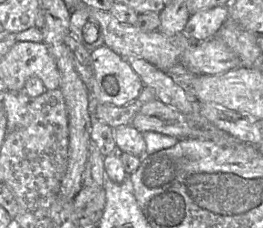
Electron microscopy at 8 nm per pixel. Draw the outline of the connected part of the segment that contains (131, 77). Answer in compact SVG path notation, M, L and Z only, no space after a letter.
M106 45L91 52L92 68L95 78L92 89L94 102L125 106L134 101L142 91L144 84L140 76L133 70L129 62Z

